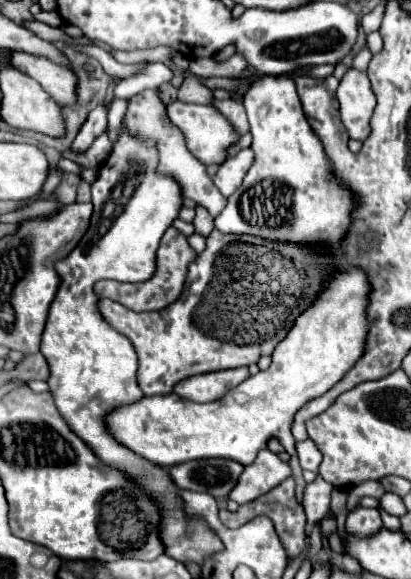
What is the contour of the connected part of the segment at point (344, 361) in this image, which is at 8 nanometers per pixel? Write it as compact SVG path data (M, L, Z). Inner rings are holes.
M345 266L337 268L331 278L323 284L319 298L295 318L295 326L287 332L287 338L279 342L271 354L271 366L233 390L229 390L223 398L209 402L209 404L195 404L177 394L169 396L145 396L133 404L115 408L105 416L107 432L125 448L133 450L143 460L169 468L181 462L197 460L197 458L231 458L241 462L243 466L251 464L257 458L257 452L267 448L271 438L277 438L289 456L296 456L295 440L291 436L291 424L295 412L309 400L323 396L329 388L333 388L349 370L351 366L363 356L365 340L369 334L369 320L367 320L367 306L369 306L371 284L367 274L359 266Z

